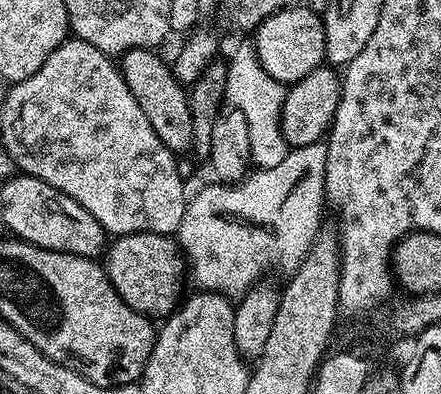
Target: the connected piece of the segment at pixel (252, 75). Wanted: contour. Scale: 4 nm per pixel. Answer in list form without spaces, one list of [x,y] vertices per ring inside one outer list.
[[[250,43],[241,45],[232,54],[227,64],[225,100],[230,107],[241,110],[241,114],[245,114],[245,122],[249,122],[251,160],[256,169],[277,166],[288,154],[289,146],[281,134],[281,110],[286,96],[287,88],[269,75]]]

